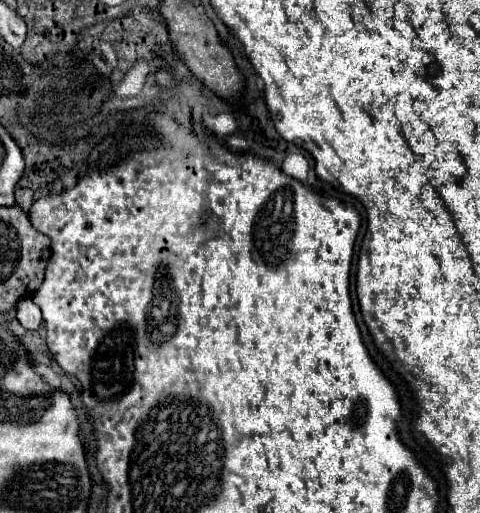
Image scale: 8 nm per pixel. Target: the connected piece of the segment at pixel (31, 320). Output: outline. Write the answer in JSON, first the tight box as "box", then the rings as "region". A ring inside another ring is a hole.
{"box":[16,298,42,330],"region":[[[22,298],[16,306],[16,312],[18,312],[18,320],[24,328],[28,328],[28,330],[38,330],[40,328],[42,312],[40,312],[40,308],[34,306],[34,302],[30,298]]]}

